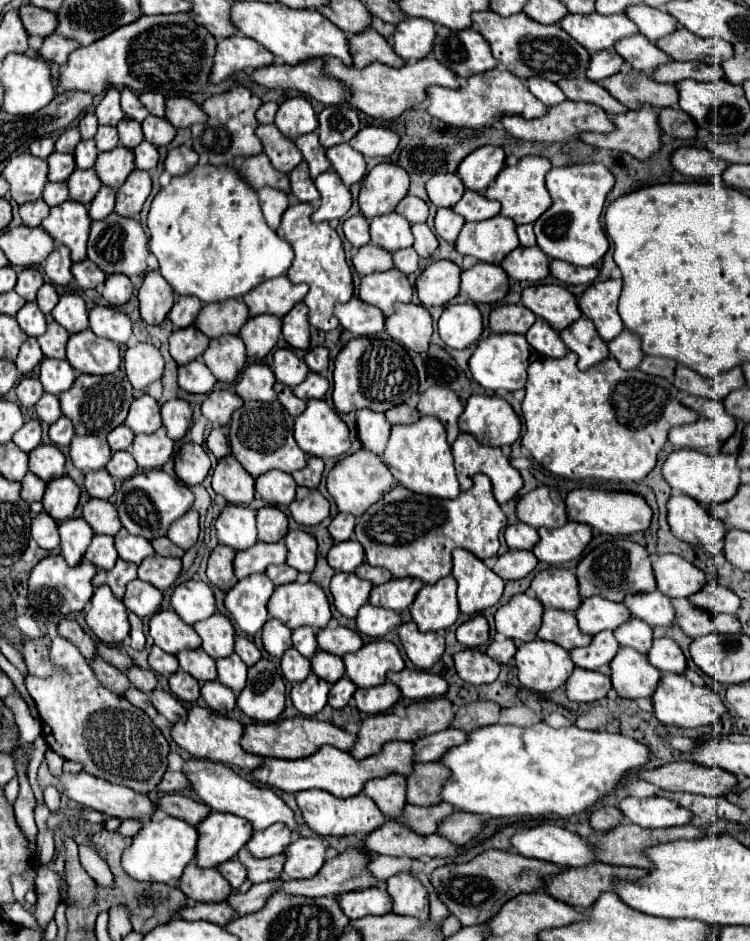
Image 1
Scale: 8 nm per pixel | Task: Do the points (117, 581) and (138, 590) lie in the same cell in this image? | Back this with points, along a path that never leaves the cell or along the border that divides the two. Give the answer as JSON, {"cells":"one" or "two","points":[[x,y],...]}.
{"cells":"two","points":[[122,599],[124,598],[128,583],[137,578]]}

